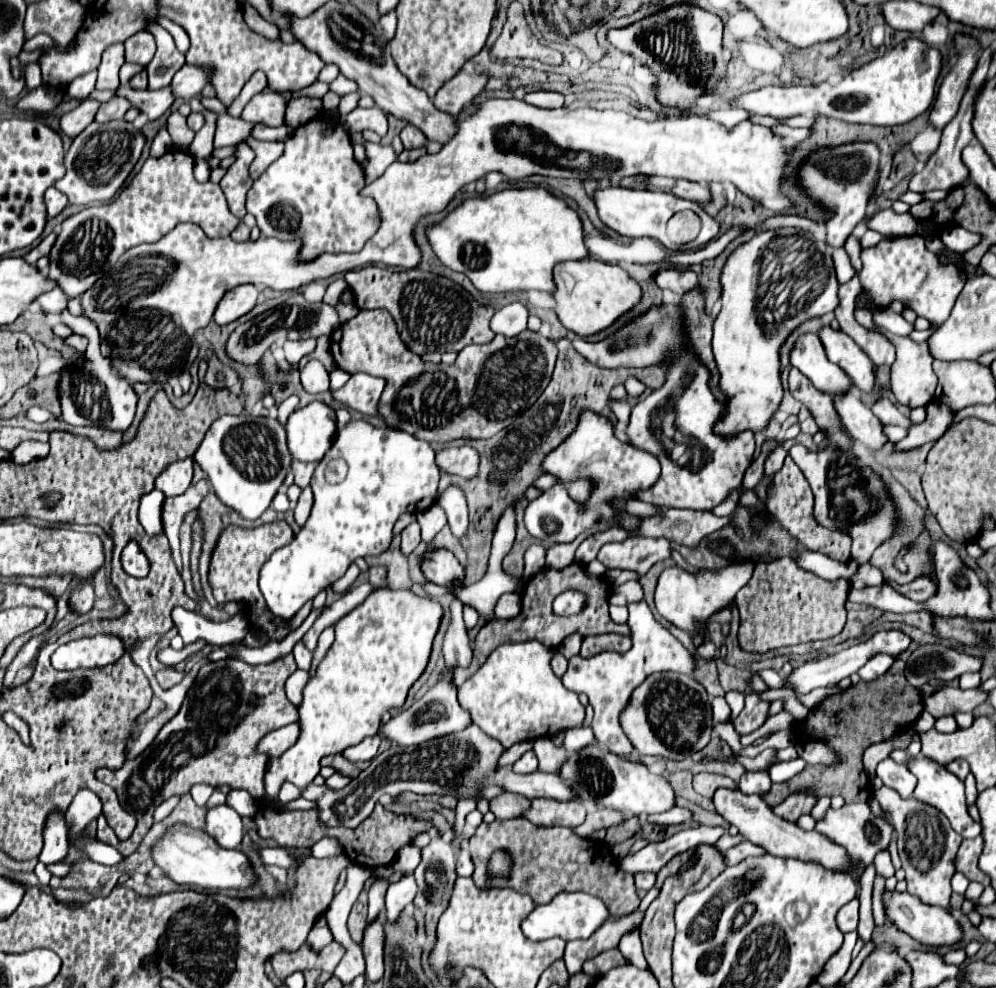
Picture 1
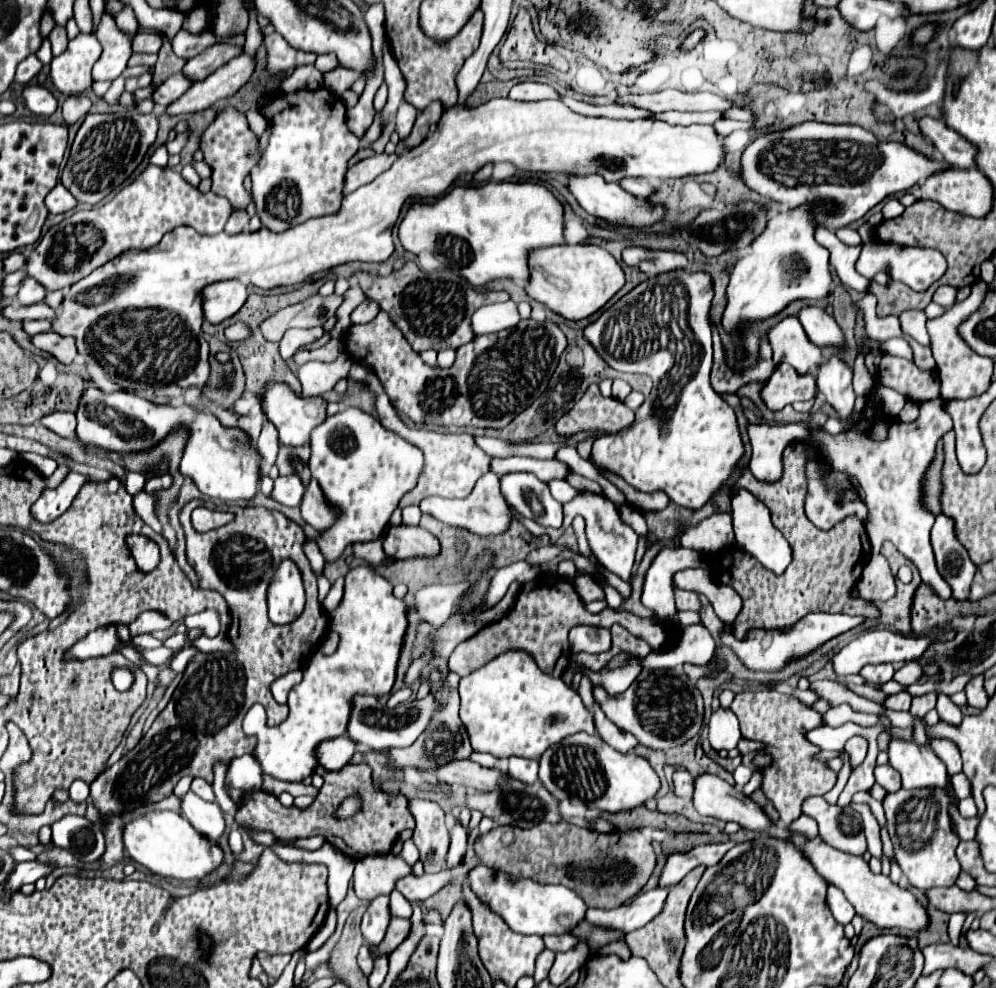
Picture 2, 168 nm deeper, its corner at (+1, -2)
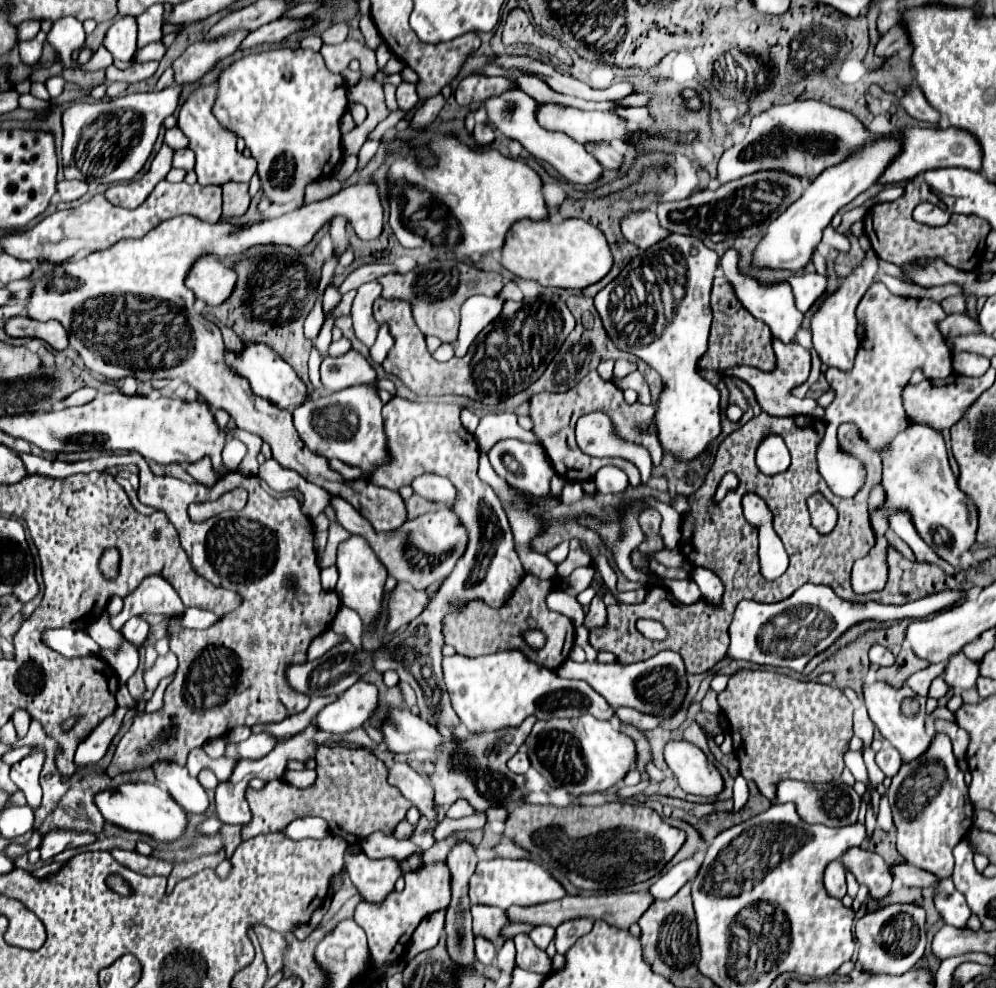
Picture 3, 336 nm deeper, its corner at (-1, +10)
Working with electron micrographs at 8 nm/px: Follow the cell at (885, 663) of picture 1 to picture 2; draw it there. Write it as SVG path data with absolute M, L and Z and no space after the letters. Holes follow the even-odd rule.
M883 663L883 665L865 665L861 669L861 675L869 681L869 683L887 683L893 677L893 665L891 663Z

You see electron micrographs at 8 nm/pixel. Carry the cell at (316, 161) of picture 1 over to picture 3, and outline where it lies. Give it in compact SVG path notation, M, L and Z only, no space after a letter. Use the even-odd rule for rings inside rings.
M273 49L251 53L219 77L215 117L241 135L259 163L259 179L271 203L305 205L305 187L329 173L343 159L341 117L347 111L347 87L311 49Z

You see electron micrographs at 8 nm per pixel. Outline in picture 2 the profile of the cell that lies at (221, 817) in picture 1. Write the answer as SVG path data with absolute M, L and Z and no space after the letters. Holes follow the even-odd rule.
M187 791L181 797L181 815L205 837L209 839L217 839L223 829L225 829L225 821L223 821L223 813L219 809L217 803L207 803L203 799L199 799L193 791Z

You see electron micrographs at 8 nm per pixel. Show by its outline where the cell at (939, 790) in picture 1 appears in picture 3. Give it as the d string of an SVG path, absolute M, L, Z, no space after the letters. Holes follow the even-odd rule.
M875 681L873 685L863 685L863 693L865 693L865 703L867 703L867 711L871 721L875 723L875 727L881 731L881 735L901 753L903 763L911 763L911 759L919 759L919 755L923 755L923 751L927 751L927 747L931 745L931 737L925 731L923 719L925 719L925 697L919 697L915 691L911 691L909 687L901 687L901 689L893 689L887 683ZM917 701L919 709L915 711L905 711L905 703Z

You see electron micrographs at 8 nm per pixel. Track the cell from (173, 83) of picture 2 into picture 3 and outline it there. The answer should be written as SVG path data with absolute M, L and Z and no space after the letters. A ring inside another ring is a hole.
M239 31L239 33L219 37L215 41L197 41L193 45L189 45L185 49L185 53L181 57L177 57L171 65L171 69L175 73L175 83L183 85L183 83L199 81L221 59L235 53L245 35L247 35L245 31Z

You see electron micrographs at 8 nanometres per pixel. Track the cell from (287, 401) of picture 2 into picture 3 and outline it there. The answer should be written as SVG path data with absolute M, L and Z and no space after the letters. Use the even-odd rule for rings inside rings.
M263 343L245 345L245 349L237 355L237 359L235 359L235 363L231 363L231 367L237 375L249 379L255 395L259 395L261 399L267 399L269 403L275 403L275 407L279 407L279 409L293 411L295 407L299 407L299 403L307 401L307 387L297 377L293 367L289 363L285 363L271 347L267 347Z

